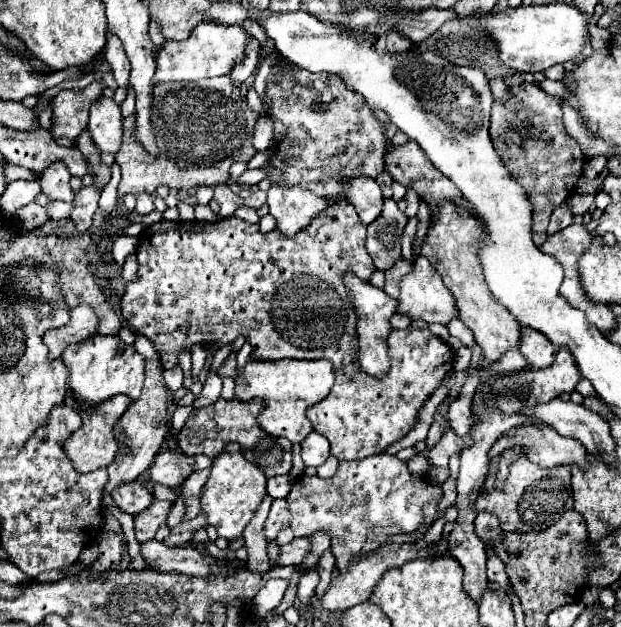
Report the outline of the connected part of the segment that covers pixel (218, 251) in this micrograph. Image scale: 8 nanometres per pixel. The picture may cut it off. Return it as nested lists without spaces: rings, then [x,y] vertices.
[[[347,200],[323,210],[319,218],[291,238],[277,230],[261,234],[257,224],[249,224],[235,216],[211,224],[197,220],[161,220],[139,234],[139,270],[137,278],[127,282],[121,300],[123,318],[135,334],[143,334],[153,342],[165,370],[179,364],[177,358],[183,348],[203,342],[225,346],[237,336],[245,336],[253,346],[253,360],[329,360],[335,370],[335,383],[325,400],[307,408],[307,418],[311,420],[313,430],[329,440],[331,454],[337,456],[337,460],[359,460],[371,454],[381,454],[413,428],[425,402],[453,370],[455,350],[431,334],[431,330],[391,330],[391,366],[387,378],[371,378],[369,374],[363,374],[357,362],[357,316],[349,290],[341,282],[341,274],[353,272],[359,278],[369,278],[373,274],[375,266],[365,250],[365,228],[367,226],[359,220],[355,208]]]

